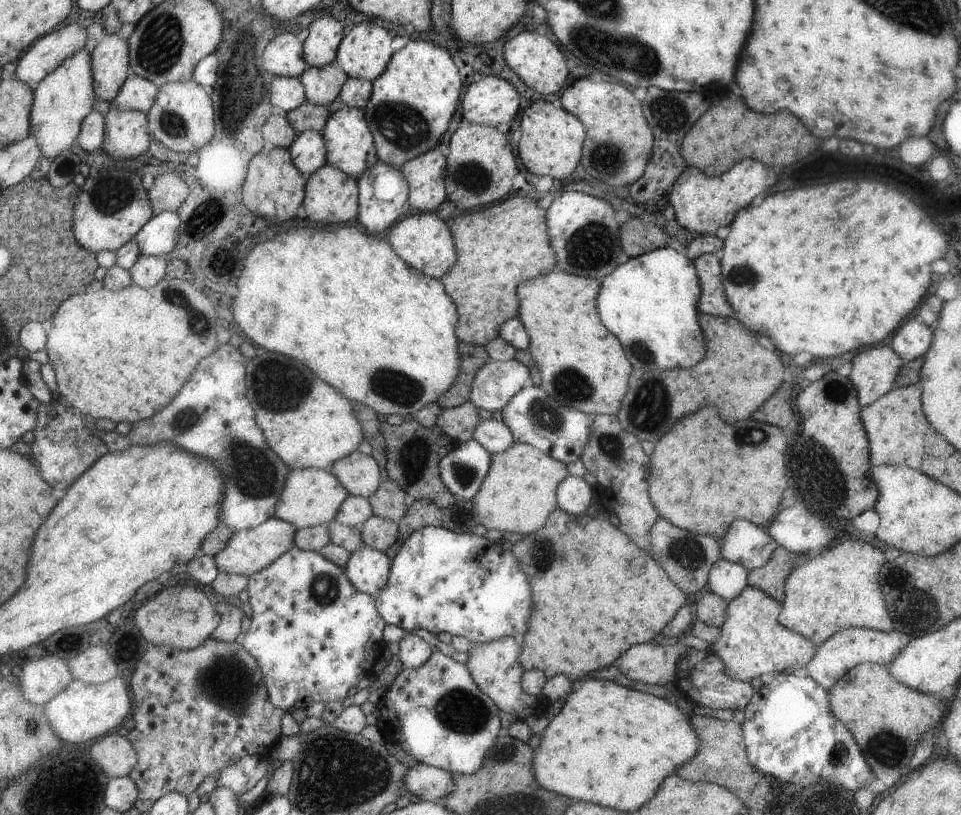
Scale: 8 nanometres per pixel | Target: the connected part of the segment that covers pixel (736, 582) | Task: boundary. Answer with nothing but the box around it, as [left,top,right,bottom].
[707,559,748,602]

